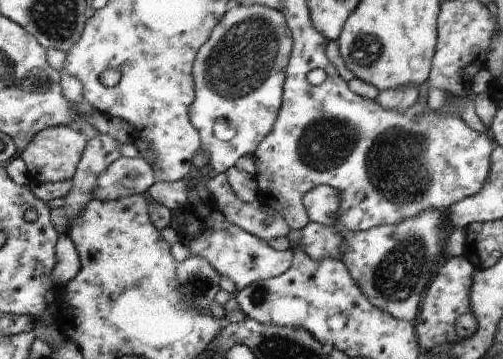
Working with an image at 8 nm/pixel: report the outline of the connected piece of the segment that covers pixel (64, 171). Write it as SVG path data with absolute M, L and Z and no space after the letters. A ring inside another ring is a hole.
M70 126L47 127L35 134L19 156L25 162L29 176L37 184L71 181L88 139L83 132Z

